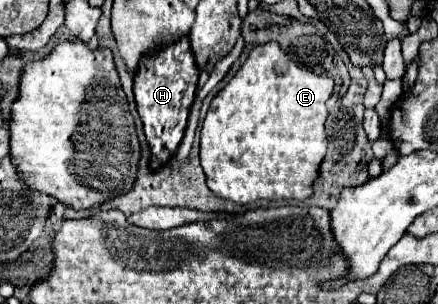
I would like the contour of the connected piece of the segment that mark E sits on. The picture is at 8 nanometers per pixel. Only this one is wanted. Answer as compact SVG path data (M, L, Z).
M268 41L250 51L244 65L212 99L200 131L200 163L206 173L206 183L212 193L222 199L246 205L258 199L306 199L310 197L312 181L326 155L324 121L328 117L326 101L330 99L334 81L312 71L300 69L280 49L276 41Z

